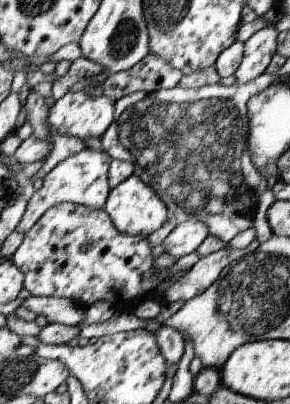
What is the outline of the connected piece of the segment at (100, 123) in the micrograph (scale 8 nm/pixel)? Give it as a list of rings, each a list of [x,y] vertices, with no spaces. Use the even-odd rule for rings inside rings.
[[[85,91],[67,92],[63,97],[55,101],[48,113],[48,123],[51,128],[57,130],[61,135],[76,137],[85,140],[87,137],[100,137],[113,124],[114,101],[107,96],[92,98]]]

